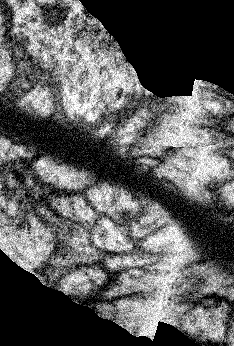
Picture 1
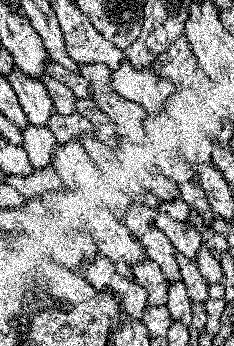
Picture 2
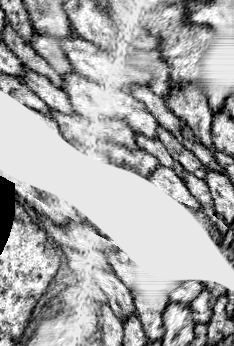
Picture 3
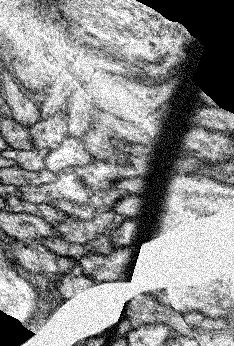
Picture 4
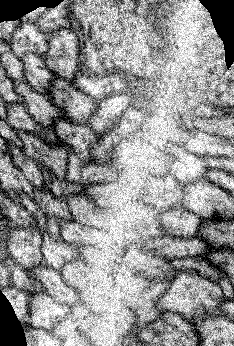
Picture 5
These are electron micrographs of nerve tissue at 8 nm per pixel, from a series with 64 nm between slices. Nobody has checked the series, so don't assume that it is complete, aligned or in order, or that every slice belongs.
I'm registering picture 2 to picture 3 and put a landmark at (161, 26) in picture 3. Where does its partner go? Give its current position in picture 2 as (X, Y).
(104, 84)

